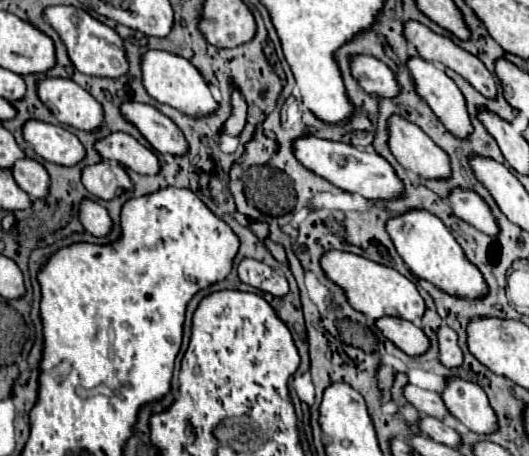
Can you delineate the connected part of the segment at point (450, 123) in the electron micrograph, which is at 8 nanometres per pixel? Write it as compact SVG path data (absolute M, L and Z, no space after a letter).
M411 56L409 60L409 70L411 70L411 76L417 84L417 92L419 96L423 96L423 100L431 106L431 110L437 114L437 118L443 122L443 126L455 136L455 138L467 138L471 132L473 132L473 124L471 124L471 118L469 118L469 112L467 112L467 102L465 102L465 96L461 94L461 90L457 88L457 84L443 72L441 66L433 64L433 62L427 62L423 60L421 56Z

